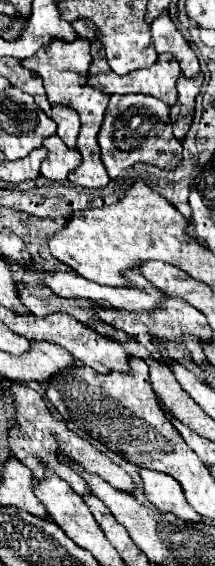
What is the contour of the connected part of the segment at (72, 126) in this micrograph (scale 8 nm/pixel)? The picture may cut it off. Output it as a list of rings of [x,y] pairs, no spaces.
[[[43,94],[35,96],[39,108],[57,124],[57,136],[67,144],[67,148],[77,148],[77,136],[79,136],[79,116],[73,108],[61,106],[61,104],[51,104]]]

